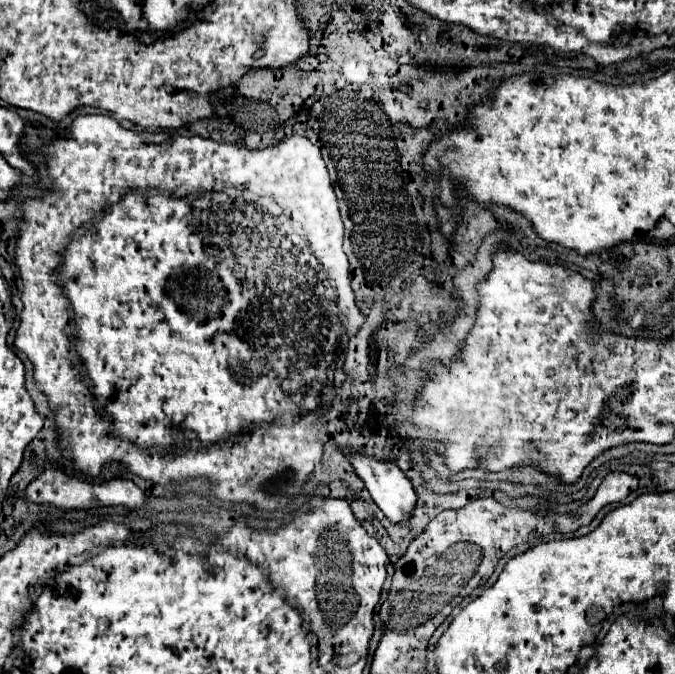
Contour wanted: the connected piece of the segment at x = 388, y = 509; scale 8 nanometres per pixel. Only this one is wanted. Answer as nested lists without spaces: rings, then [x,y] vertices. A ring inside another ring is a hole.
[[[352,452],[348,456],[384,516],[394,524],[410,520],[416,510],[416,492],[404,472],[390,462],[376,462]]]

